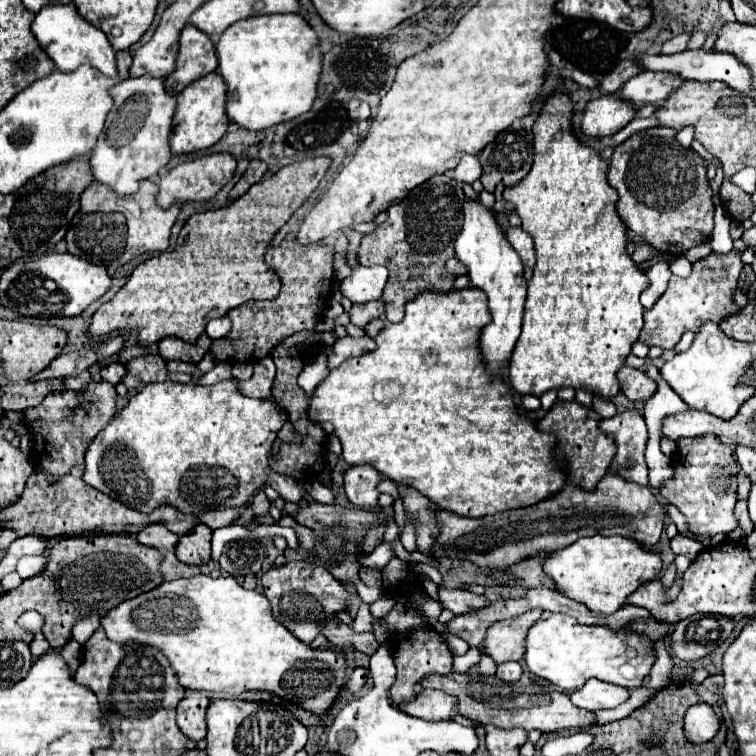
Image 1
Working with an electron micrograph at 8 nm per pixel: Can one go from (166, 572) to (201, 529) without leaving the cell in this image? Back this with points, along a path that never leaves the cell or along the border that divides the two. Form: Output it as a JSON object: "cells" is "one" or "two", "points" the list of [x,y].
{"cells":"two","points":[[174,551],[175,556],[179,559],[179,562],[184,562],[185,564],[193,566],[200,565],[203,567]]}

